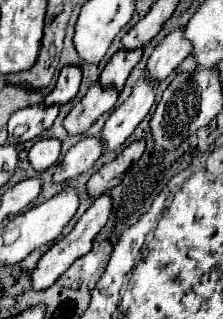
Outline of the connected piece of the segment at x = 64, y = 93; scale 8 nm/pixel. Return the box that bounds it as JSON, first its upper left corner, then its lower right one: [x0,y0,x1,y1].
[45,65,81,105]

